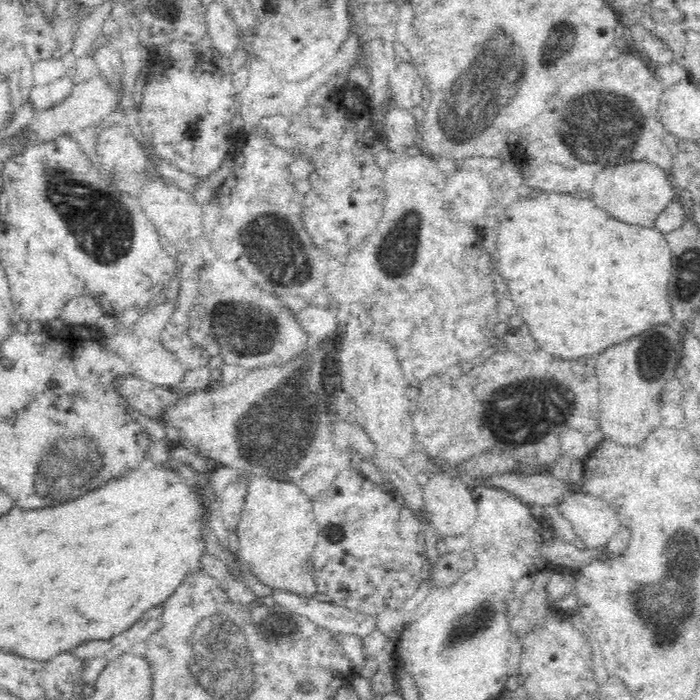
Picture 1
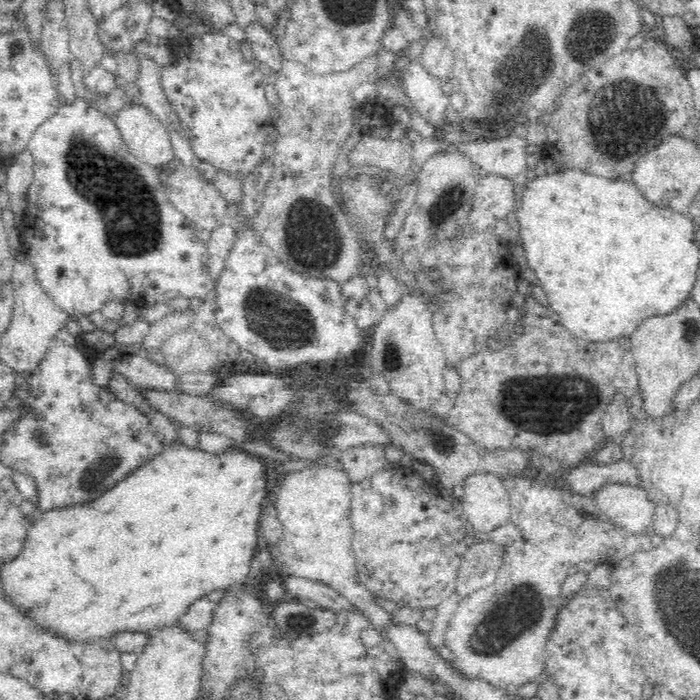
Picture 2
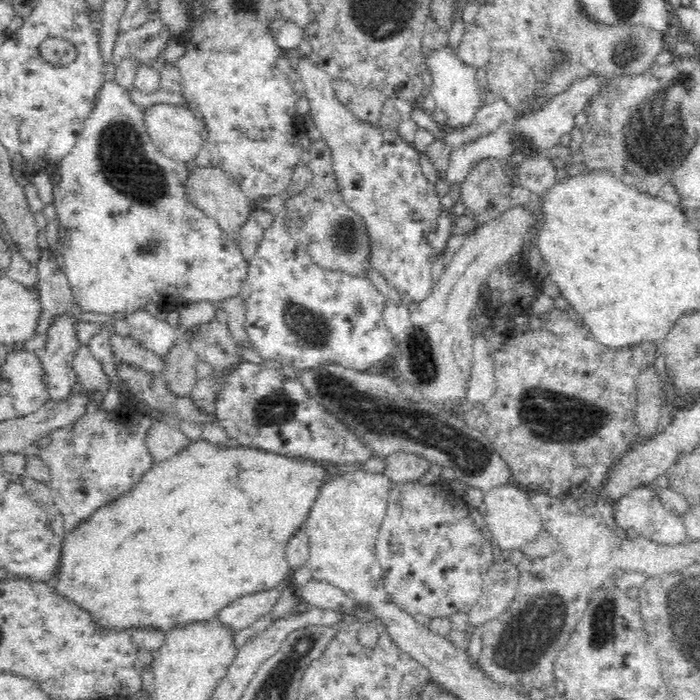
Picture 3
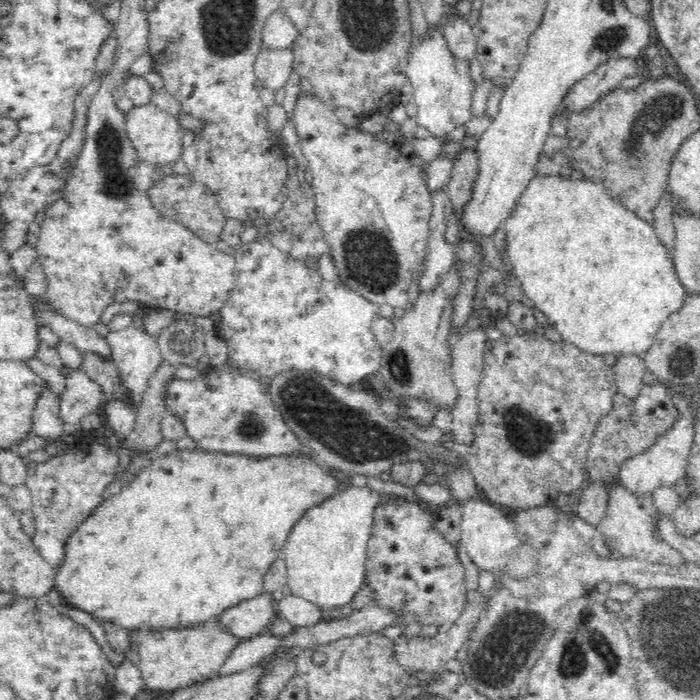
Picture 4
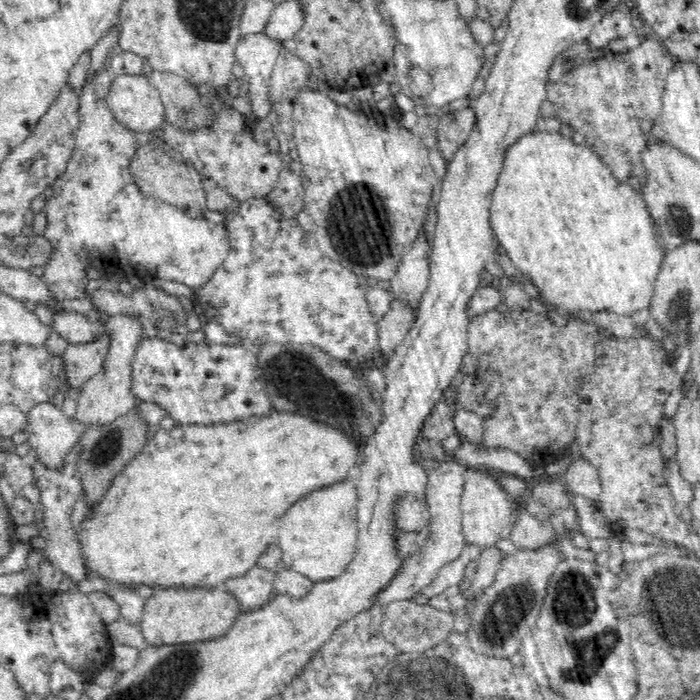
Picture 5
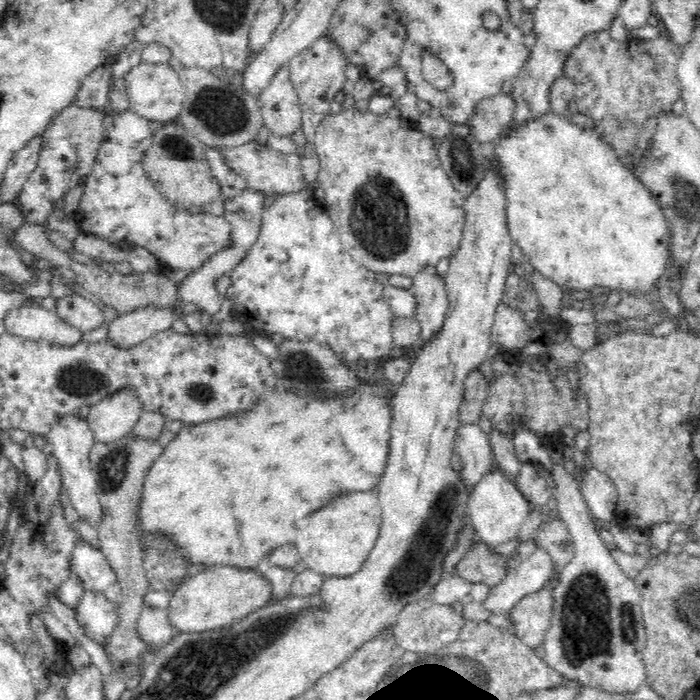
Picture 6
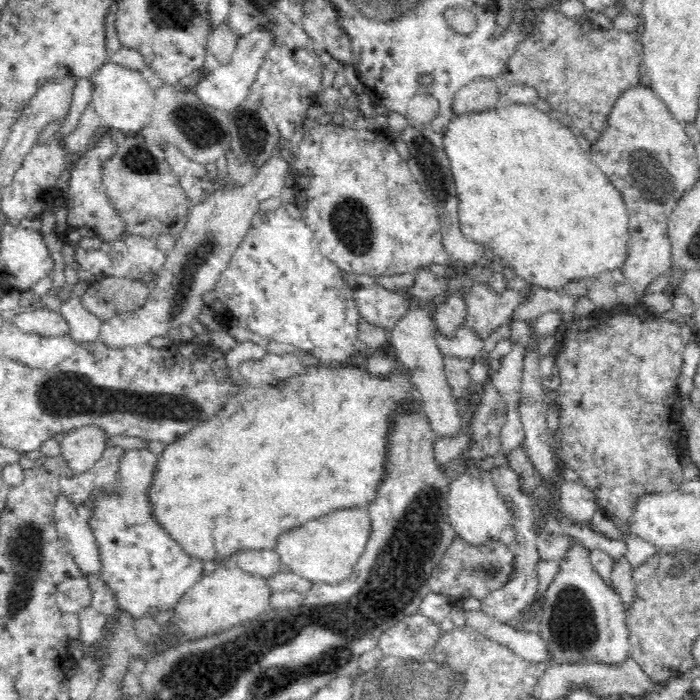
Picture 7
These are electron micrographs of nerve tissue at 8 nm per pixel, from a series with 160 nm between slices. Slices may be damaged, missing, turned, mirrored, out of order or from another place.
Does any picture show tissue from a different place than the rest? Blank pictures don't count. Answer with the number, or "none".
none

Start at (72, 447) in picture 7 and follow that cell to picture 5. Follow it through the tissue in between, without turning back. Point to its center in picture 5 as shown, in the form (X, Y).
(109, 394)

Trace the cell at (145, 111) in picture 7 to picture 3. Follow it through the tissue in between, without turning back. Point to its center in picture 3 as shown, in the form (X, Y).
(177, 133)

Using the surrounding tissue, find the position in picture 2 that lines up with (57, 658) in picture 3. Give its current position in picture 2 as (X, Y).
(39, 654)

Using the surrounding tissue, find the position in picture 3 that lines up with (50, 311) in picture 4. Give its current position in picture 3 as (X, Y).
(71, 300)

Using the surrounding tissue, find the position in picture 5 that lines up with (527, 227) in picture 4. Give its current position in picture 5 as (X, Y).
(513, 197)

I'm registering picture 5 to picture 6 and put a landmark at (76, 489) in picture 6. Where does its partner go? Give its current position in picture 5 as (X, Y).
(60, 492)

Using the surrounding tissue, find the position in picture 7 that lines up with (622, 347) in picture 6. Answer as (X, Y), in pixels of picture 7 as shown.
(596, 345)

